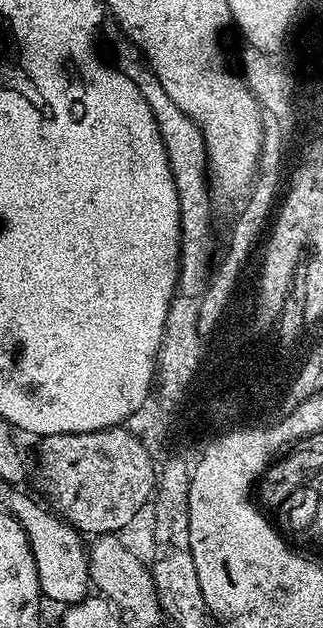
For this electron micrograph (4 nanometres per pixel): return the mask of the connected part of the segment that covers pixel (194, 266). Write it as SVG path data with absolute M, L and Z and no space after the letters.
M117 35L113 41L111 61L120 73L127 75L127 79L135 83L135 87L139 87L143 99L147 99L147 107L151 107L151 115L155 115L155 123L159 127L159 135L167 151L171 175L175 179L175 191L179 195L181 264L185 267L185 280L179 283L179 287L185 290L185 293L202 293L206 287L207 274L211 269L209 256L213 253L213 241L209 236L213 233L213 209L209 206L211 185L207 180L205 140L201 129L187 114L179 111L179 107L175 107L171 95L163 91L163 83L155 79L155 75L145 63L145 56L134 41L124 35Z

